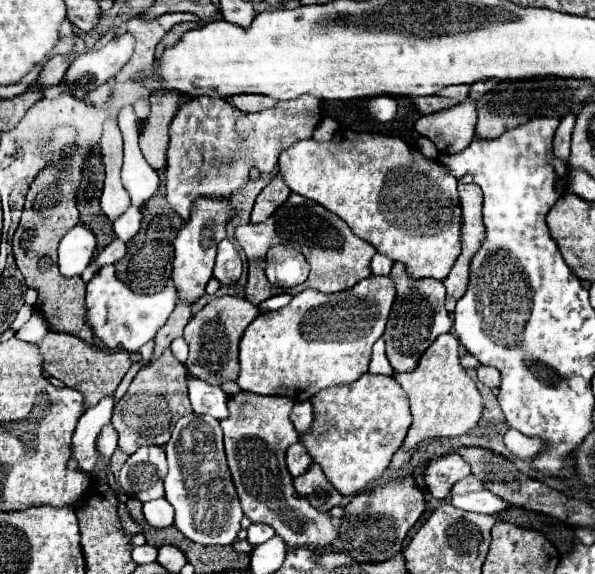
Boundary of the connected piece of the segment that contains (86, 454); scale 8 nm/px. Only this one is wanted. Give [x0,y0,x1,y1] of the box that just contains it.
[72,395,114,471]

